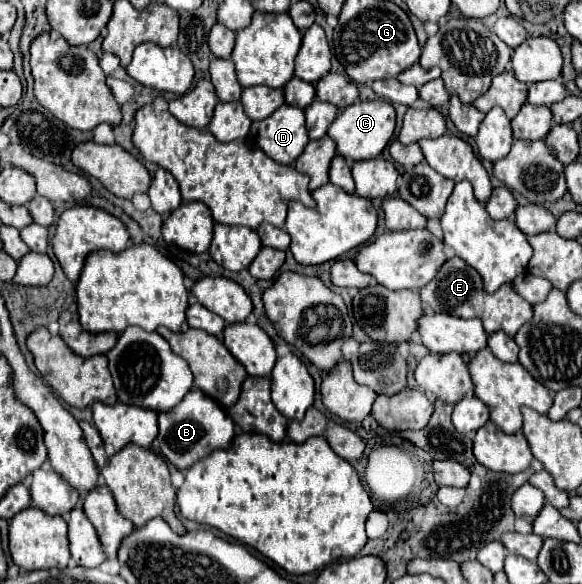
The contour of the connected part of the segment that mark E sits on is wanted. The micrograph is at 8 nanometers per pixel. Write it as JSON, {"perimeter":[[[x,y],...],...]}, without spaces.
{"perimeter":[[[457,256],[447,260],[439,274],[435,276],[435,280],[431,284],[427,284],[421,292],[421,302],[425,306],[429,306],[433,312],[447,312],[459,318],[479,318],[483,322],[483,328],[487,334],[493,334],[497,330],[503,330],[507,336],[515,336],[517,330],[531,320],[531,304],[527,300],[523,300],[513,288],[511,284],[501,286],[497,292],[487,294],[483,292],[481,286],[481,276],[463,260],[459,260]]]}

